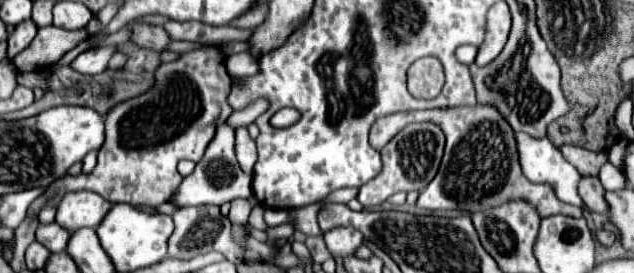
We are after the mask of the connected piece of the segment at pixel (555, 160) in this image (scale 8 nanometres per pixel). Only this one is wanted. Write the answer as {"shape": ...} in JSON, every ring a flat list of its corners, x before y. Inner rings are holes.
{"shape":[[516,133,516,141,524,175,532,183,550,183,556,189,556,195,560,195,560,201,582,207,578,195,582,177,578,169,564,159,560,149,554,147,548,137,536,139,526,133]]}

